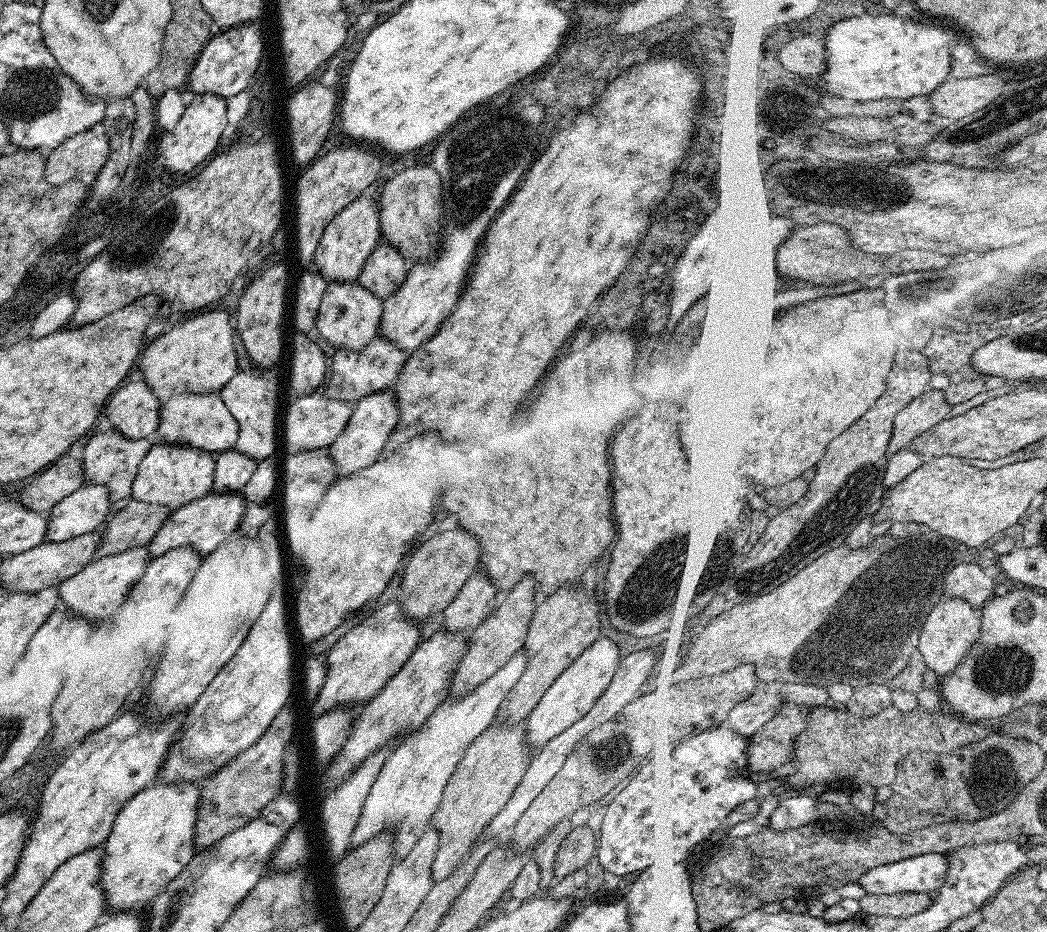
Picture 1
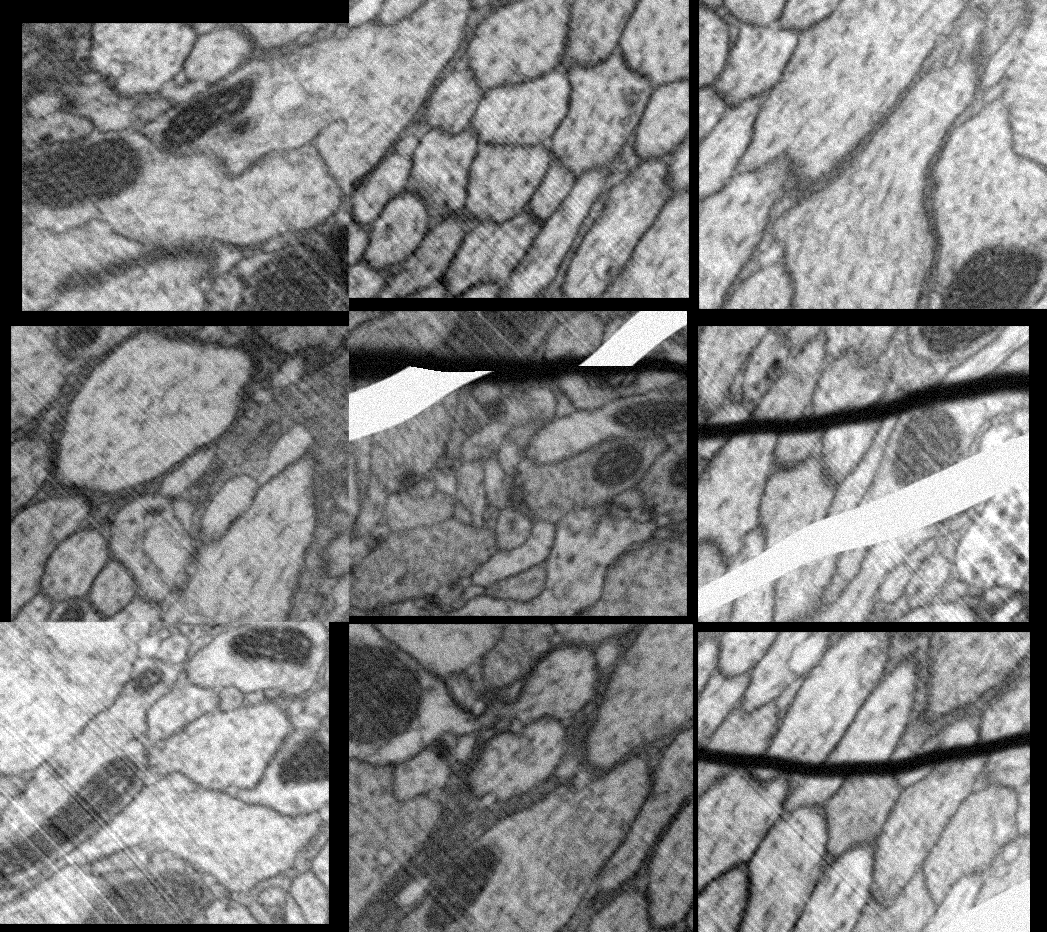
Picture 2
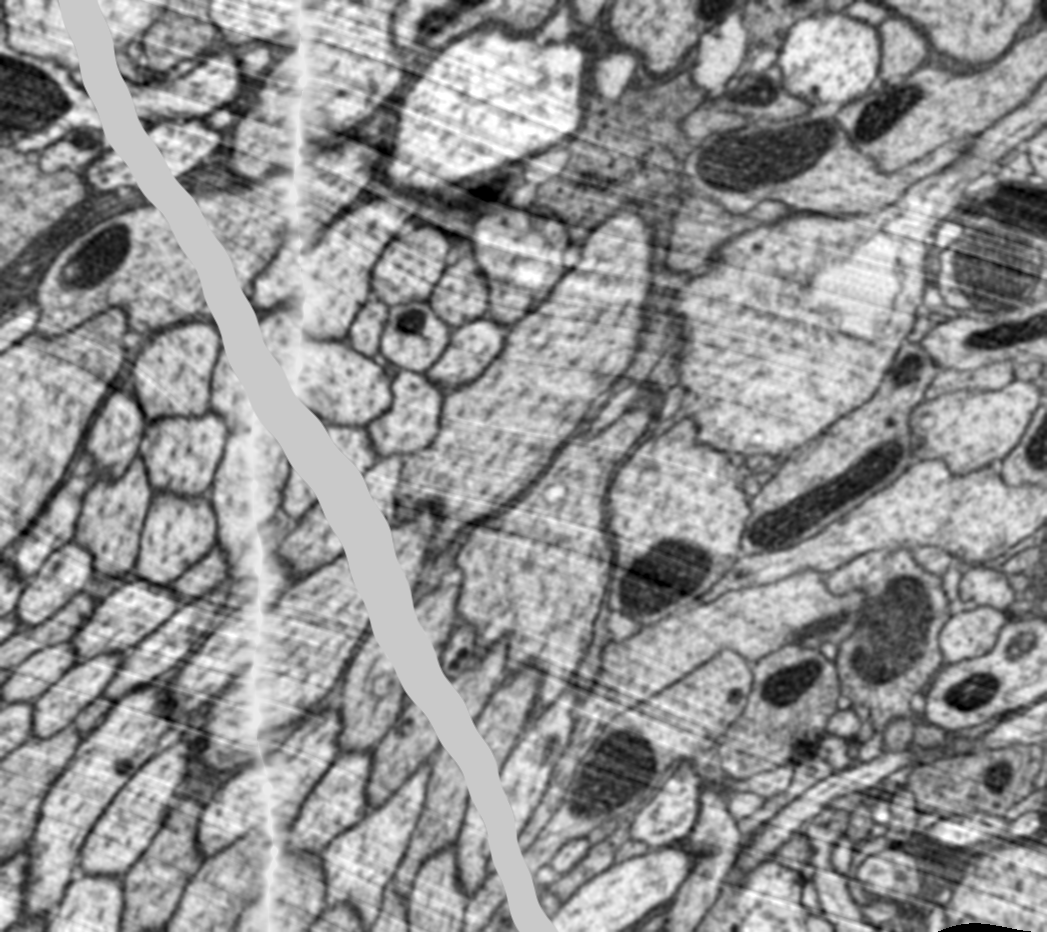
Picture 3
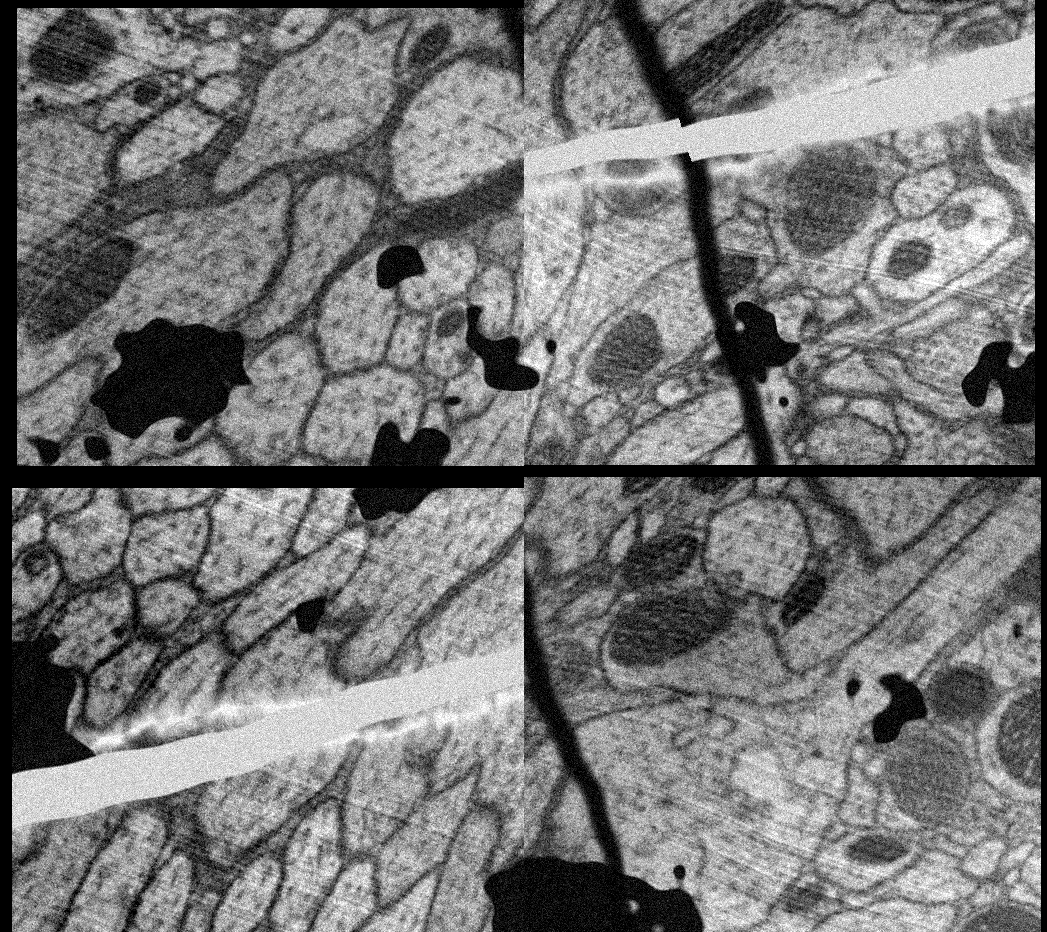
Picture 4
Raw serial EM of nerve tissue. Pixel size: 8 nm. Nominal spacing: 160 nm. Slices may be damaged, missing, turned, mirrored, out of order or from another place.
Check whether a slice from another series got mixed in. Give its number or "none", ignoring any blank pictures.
none

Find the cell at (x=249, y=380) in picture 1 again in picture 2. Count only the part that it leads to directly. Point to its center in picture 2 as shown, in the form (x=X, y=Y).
(x=606, y=103)

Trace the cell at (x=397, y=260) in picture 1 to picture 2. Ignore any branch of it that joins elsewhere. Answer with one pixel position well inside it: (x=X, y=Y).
(x=113, y=588)

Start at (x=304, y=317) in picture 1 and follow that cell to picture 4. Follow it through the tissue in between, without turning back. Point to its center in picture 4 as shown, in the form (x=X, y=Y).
(x=407, y=343)

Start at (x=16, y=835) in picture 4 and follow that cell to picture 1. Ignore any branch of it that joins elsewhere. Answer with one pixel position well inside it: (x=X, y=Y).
(x=60, y=641)

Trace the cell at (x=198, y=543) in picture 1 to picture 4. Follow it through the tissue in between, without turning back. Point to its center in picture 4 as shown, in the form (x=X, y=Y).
(x=85, y=632)

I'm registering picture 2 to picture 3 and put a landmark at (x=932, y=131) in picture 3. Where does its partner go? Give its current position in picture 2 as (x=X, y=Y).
(x=227, y=153)

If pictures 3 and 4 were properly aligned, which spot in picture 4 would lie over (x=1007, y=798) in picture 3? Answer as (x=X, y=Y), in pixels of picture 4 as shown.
(x=969, y=356)

